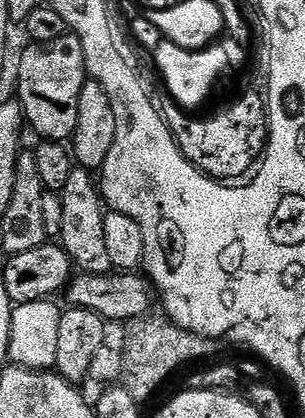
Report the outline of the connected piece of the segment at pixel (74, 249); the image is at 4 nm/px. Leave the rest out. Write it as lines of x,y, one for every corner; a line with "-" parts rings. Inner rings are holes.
74,167
71,178
63,191
65,206
61,216
61,237
59,243
68,256
73,257
73,263
81,272
110,275
115,265
111,250
107,248
107,230
105,229
105,214
107,205
99,191
96,179
92,180
86,169

